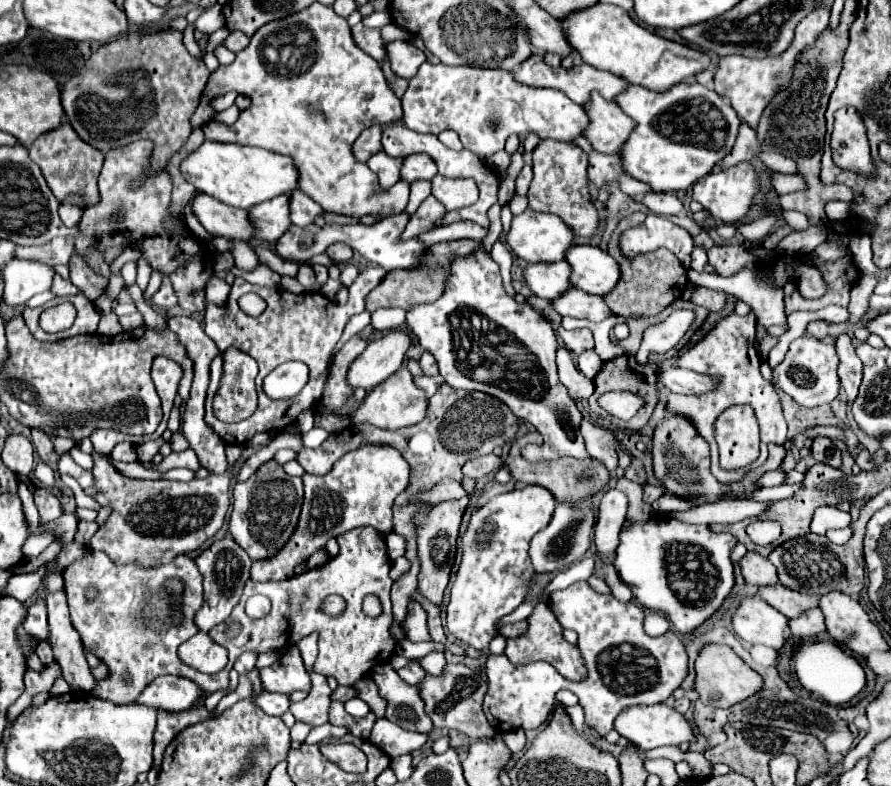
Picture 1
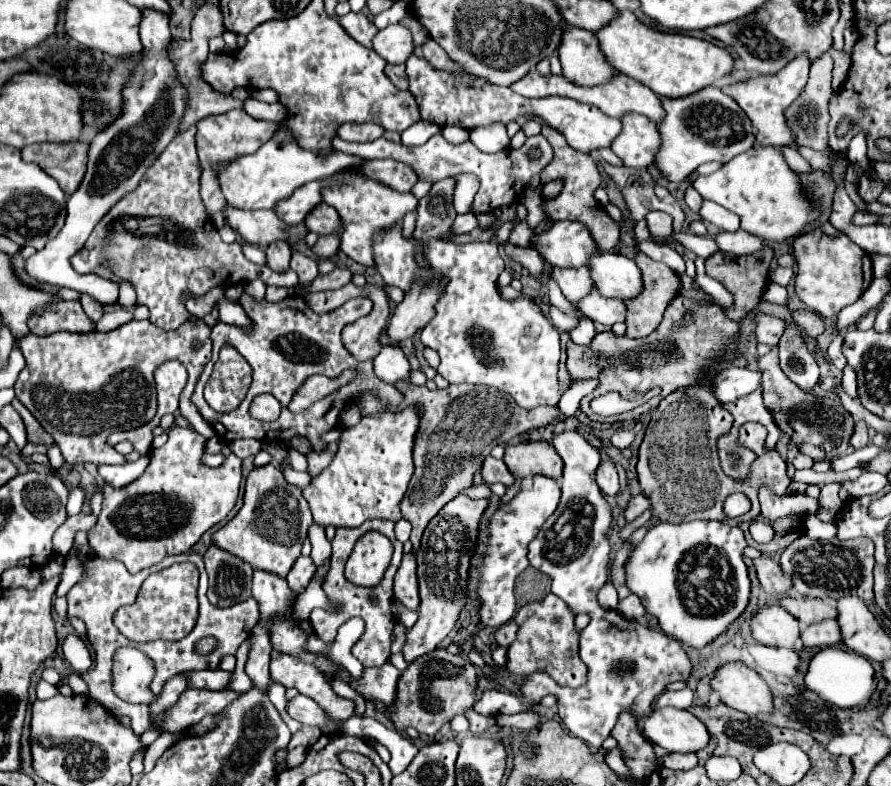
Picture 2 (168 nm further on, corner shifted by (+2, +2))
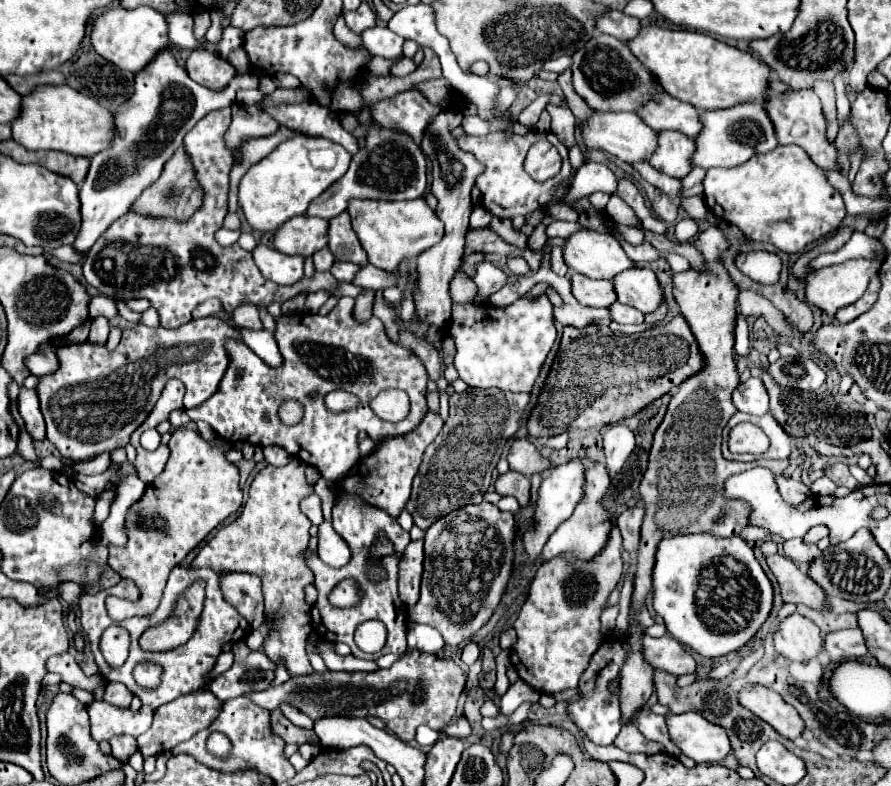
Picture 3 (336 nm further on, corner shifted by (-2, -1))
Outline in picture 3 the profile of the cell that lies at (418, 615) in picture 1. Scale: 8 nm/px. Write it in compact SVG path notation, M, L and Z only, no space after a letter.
M422 540L410 542L402 560L400 560L400 576L398 576L398 594L400 600L412 608L420 596L420 576L422 576Z

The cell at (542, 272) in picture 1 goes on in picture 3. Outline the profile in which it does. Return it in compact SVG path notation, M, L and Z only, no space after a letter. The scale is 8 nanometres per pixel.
M572 274L572 294L584 306L600 306L608 308L614 300L614 286L610 280L592 280L582 274Z

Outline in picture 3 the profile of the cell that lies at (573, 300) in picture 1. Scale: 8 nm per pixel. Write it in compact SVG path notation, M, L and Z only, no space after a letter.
M614 302L612 306L608 306L608 310L610 310L610 320L614 320L618 324L642 324L644 322L642 312L632 306Z

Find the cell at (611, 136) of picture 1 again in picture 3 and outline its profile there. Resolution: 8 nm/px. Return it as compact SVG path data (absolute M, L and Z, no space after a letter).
M660 130L656 132L656 154L648 158L648 164L668 176L684 178L690 170L690 156L694 152L694 142L680 132L674 130Z

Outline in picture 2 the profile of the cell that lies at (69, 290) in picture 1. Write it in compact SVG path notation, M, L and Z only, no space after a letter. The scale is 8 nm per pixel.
M82 295L80 303L82 303L82 307L84 307L84 313L86 313L94 323L102 319L102 315L104 315L104 307L102 307L102 305L98 305L96 301L92 301L92 297L90 297L90 295Z

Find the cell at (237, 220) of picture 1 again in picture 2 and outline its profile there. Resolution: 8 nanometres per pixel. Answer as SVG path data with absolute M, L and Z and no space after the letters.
M224 207L228 225L240 231L242 239L252 245L270 245L274 241L288 241L290 245L302 241L308 233L304 223L288 225L274 211L236 211Z

